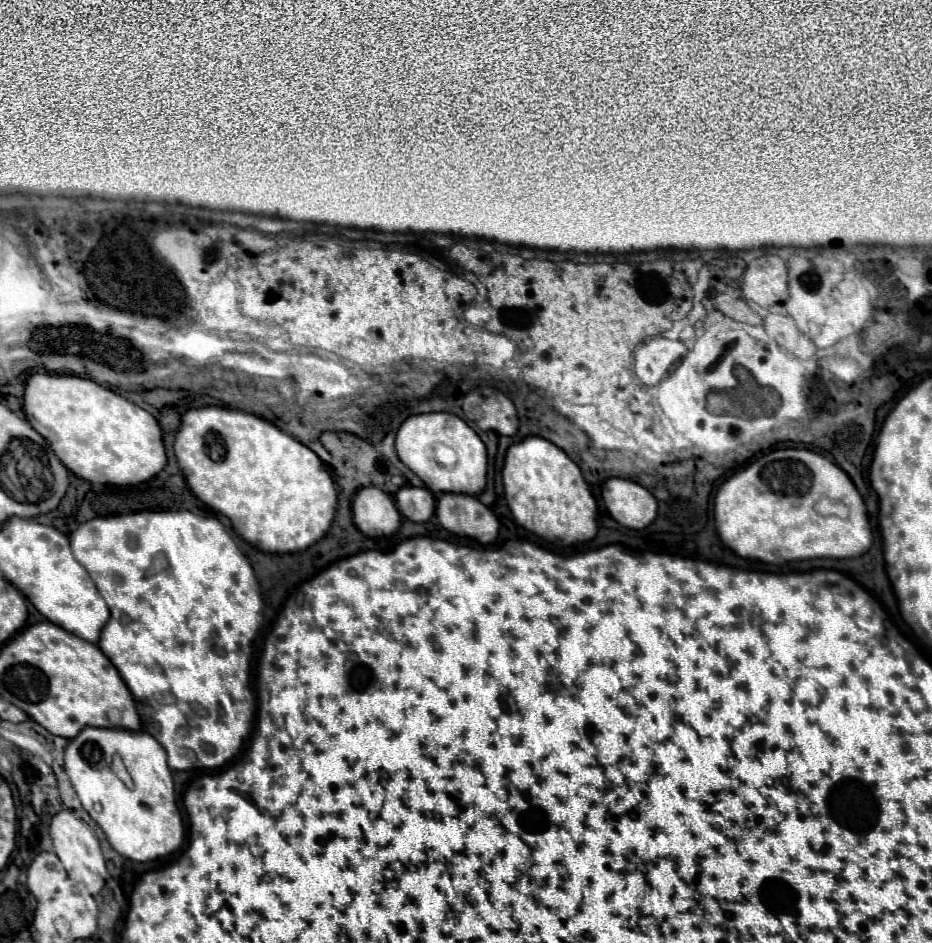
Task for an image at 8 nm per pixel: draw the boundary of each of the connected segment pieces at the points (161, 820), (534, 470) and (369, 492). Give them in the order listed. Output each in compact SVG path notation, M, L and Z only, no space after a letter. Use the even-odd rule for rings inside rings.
M84 727L78 737L74 737L64 753L64 767L70 777L70 783L88 811L88 815L98 823L98 827L106 833L108 843L116 849L122 857L146 863L160 857L166 857L180 849L184 839L184 825L174 801L174 781L170 767L166 763L164 747L146 731L124 731L124 729L98 729L98 727ZM120 755L128 773L132 775L134 789L128 789L118 775L112 771L112 757Z
M526 437L510 445L502 469L504 497L514 519L546 541L584 543L596 537L598 507L580 467L554 443L542 437Z
M362 487L356 493L352 515L356 527L368 537L390 537L402 523L392 497L378 487Z

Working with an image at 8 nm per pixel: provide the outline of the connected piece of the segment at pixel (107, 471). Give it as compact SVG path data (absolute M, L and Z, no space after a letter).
M36 373L26 383L24 413L30 425L50 443L58 459L78 477L104 485L138 485L166 467L158 421L142 407L76 375Z

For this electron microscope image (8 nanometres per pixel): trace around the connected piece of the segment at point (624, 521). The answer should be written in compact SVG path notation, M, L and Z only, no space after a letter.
M608 479L602 487L602 499L610 515L628 529L648 527L658 513L654 495L628 479Z

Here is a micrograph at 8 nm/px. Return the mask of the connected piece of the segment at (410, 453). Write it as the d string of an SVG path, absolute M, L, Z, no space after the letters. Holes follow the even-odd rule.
M422 413L408 417L396 435L396 451L400 461L412 469L424 485L434 493L462 491L464 495L480 495L486 489L488 455L482 439L472 427L452 413ZM440 449L454 451L454 465L450 467L450 451L440 455Z

